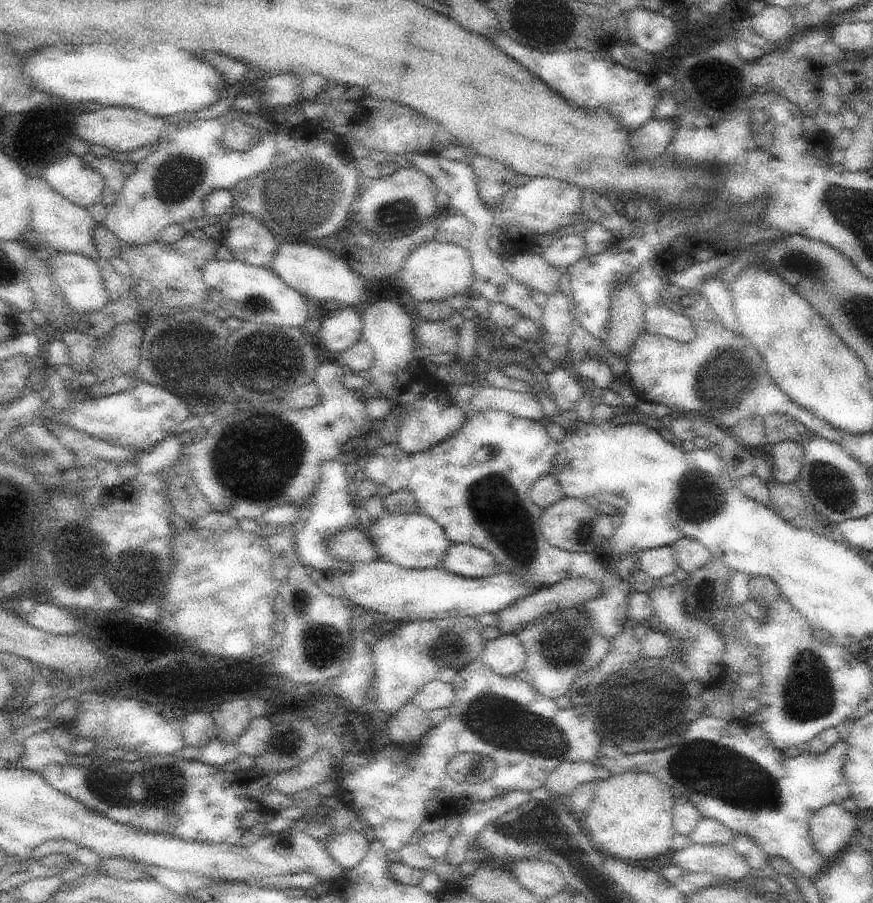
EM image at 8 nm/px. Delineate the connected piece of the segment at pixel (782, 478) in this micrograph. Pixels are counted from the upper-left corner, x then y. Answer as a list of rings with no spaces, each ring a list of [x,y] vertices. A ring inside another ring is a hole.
[[[782,441],[772,447],[772,476],[781,483],[796,483],[805,461],[803,446],[796,441]]]

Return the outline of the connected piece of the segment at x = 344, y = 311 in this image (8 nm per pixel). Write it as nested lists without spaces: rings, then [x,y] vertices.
[[[339,306],[338,310],[326,311],[321,319],[321,330],[315,340],[331,356],[341,355],[352,348],[362,337],[362,310],[356,307]]]

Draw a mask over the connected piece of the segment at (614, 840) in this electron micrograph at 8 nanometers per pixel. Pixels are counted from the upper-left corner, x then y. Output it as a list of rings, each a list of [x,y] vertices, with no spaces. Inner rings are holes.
[[[628,771],[617,775],[610,775],[597,783],[597,793],[586,814],[589,834],[599,850],[608,856],[618,857],[623,861],[646,860],[658,858],[662,854],[670,855],[672,838],[676,834],[673,823],[673,806],[675,796],[669,784],[660,780],[655,774]]]

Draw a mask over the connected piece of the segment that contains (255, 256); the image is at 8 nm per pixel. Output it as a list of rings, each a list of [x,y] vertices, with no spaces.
[[[239,211],[235,213],[225,226],[223,244],[232,252],[234,259],[270,268],[280,243],[261,220]]]

